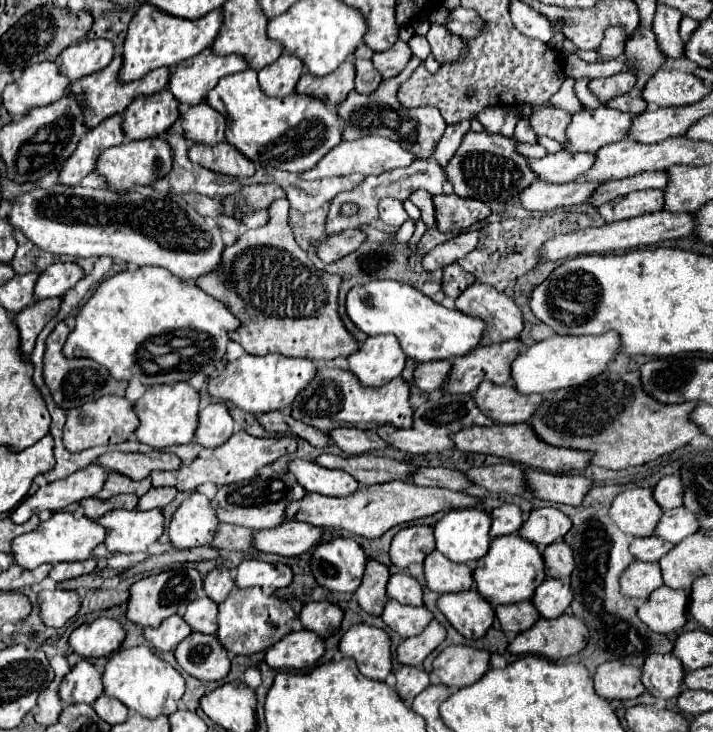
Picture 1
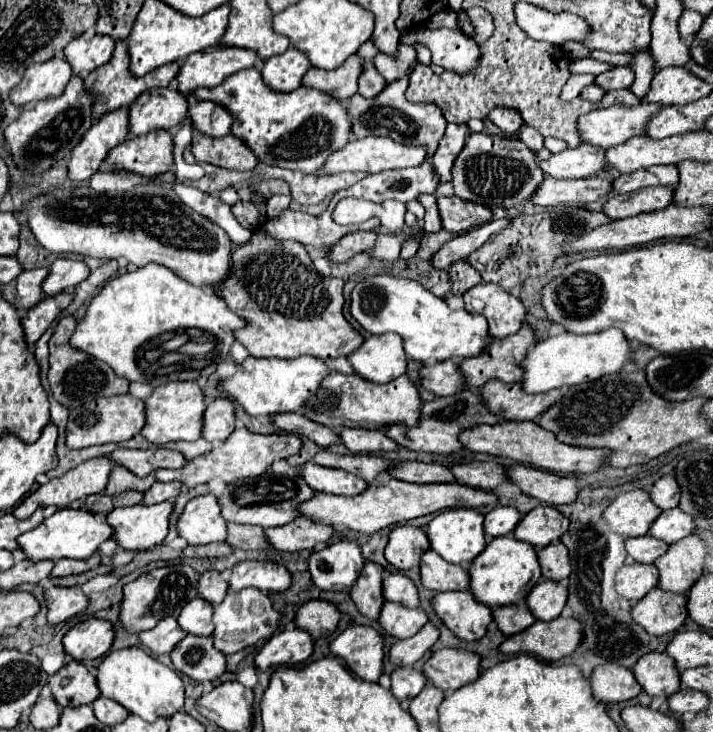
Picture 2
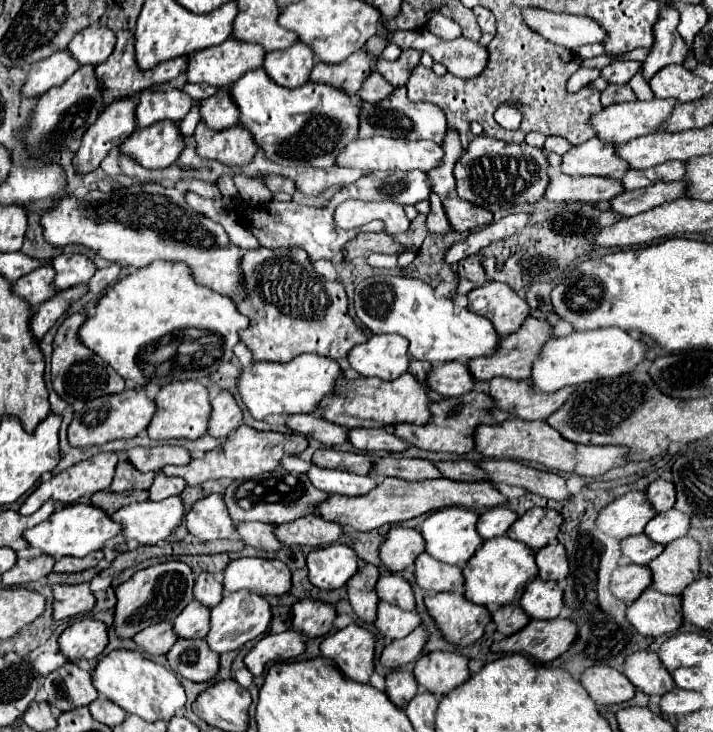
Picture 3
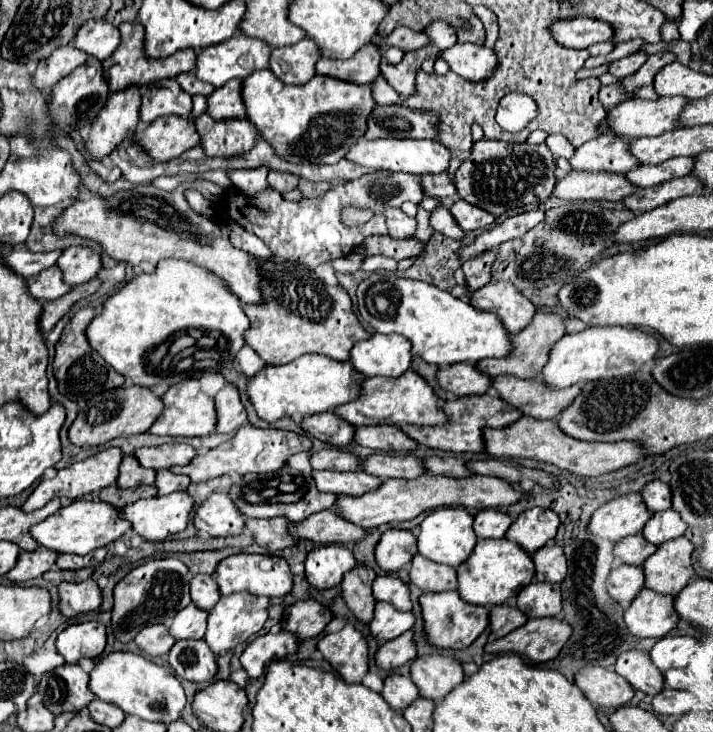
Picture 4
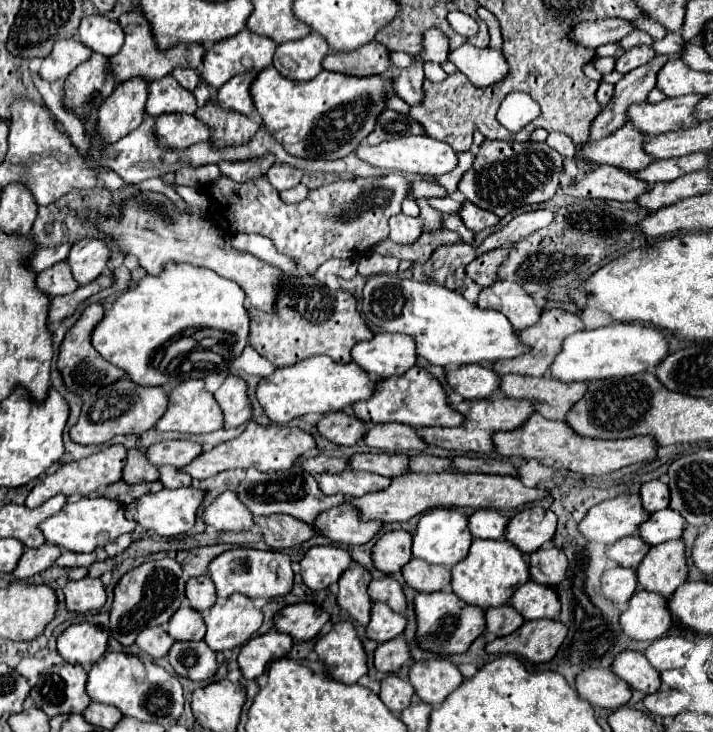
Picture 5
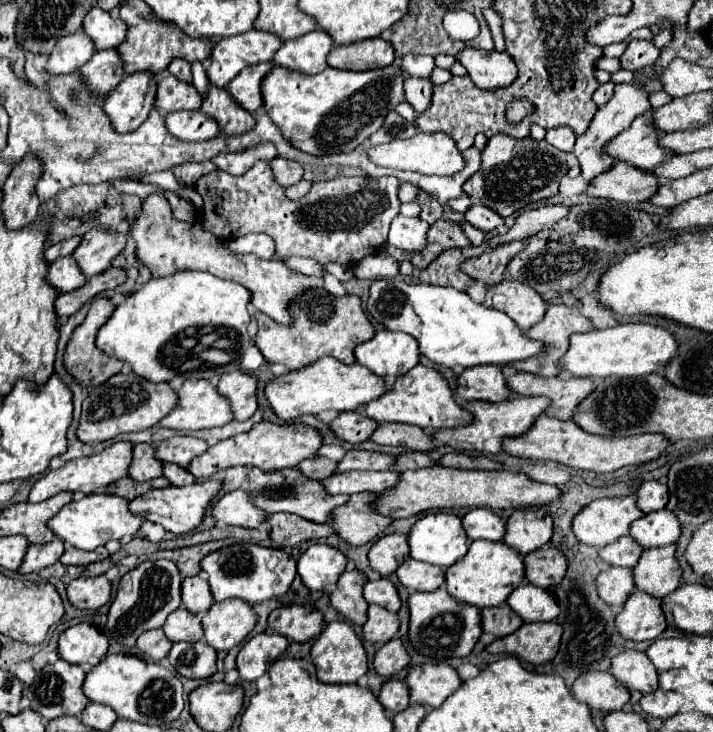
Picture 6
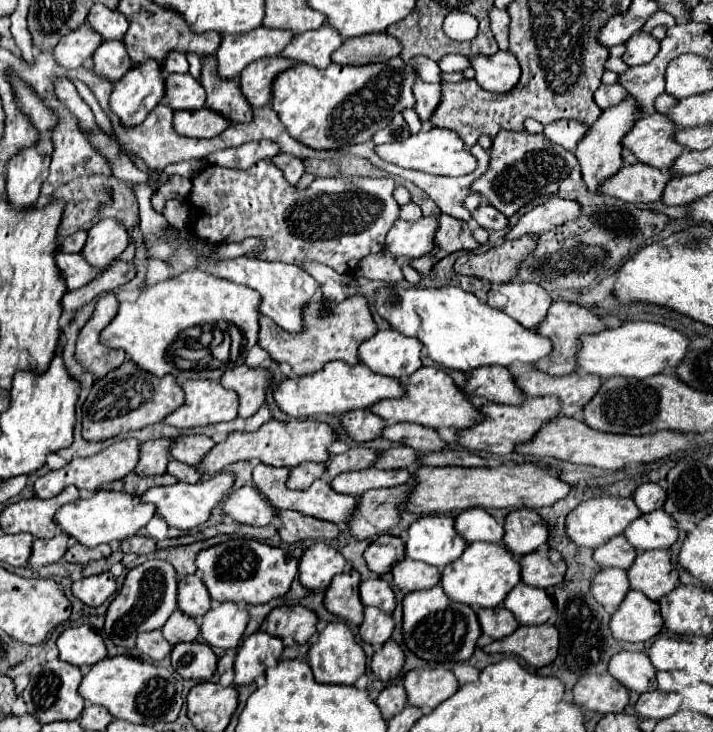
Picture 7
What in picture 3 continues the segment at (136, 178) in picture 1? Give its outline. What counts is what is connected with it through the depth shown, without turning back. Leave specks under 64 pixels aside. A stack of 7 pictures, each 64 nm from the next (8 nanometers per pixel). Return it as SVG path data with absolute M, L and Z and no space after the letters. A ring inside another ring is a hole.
M156 122L156 126L148 126L148 130L136 130L120 146L126 156L144 168L166 168L178 160L184 148L186 140L180 134L178 122Z

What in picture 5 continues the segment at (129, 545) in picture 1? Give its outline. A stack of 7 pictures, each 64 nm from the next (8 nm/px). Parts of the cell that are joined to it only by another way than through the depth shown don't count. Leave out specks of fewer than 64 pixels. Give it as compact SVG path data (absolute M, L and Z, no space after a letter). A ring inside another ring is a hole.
M194 486L176 488L176 490L162 488L160 492L148 492L148 494L140 496L136 502L128 504L126 506L126 514L128 514L128 518L136 520L142 528L152 530L152 532L156 532L160 536L172 538L172 536L188 532L194 526L194 520L196 520L198 508L204 502L204 496L206 496L206 490L194 488Z

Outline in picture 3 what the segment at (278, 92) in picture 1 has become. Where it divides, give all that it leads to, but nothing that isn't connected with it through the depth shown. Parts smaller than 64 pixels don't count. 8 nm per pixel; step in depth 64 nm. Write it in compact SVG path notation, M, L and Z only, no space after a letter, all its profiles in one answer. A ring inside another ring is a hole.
M300 42L284 50L266 54L266 60L264 60L266 74L274 82L286 88L304 86L308 82L308 74L312 72L312 66L314 66L312 50L308 50L308 46L300 46Z

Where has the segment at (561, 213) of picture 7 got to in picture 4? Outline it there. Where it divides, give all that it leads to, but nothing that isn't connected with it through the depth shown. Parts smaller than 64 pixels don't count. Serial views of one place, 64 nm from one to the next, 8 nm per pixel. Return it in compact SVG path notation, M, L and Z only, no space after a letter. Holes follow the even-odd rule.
M530 210L512 218L506 218L502 224L490 228L488 232L484 232L482 236L476 238L474 244L464 246L460 250L462 258L474 258L476 254L482 254L486 250L498 248L500 244L514 240L514 238L522 238L528 230L532 230L532 226L538 226L540 222L544 222L544 212L542 210Z

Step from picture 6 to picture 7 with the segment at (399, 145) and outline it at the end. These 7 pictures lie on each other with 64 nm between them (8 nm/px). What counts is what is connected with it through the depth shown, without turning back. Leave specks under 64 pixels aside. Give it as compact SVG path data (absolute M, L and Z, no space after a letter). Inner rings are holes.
M432 128L426 132L418 132L408 136L402 142L392 142L392 144L382 144L376 146L376 152L380 154L380 158L384 158L386 162L392 162L396 166L402 168L412 168L412 170L420 170L420 172L444 172L440 176L464 176L470 174L472 170L476 170L478 166L478 158L474 154L470 154L470 150L464 146L462 138L458 134L452 134L452 130L444 130L444 128Z

